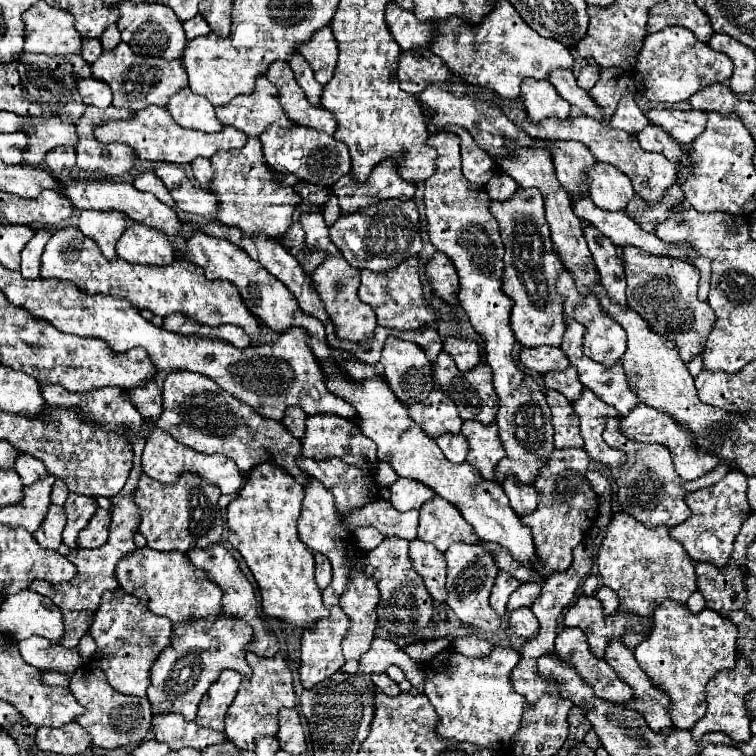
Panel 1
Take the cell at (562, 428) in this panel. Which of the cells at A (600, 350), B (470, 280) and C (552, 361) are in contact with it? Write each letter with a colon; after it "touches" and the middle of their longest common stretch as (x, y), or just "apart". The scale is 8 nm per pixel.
A: apart
B: touches (550, 418)
C: apart

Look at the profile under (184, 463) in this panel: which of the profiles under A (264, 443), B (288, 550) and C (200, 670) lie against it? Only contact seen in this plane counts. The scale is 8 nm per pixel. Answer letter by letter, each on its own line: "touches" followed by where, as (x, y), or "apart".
A: touches (198, 450)
B: touches (242, 486)
C: apart

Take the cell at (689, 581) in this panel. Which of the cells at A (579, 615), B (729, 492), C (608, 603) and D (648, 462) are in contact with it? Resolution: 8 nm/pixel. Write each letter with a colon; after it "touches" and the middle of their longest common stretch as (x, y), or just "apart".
A: touches (635, 612)
B: touches (682, 545)
C: touches (614, 591)
D: touches (643, 523)

